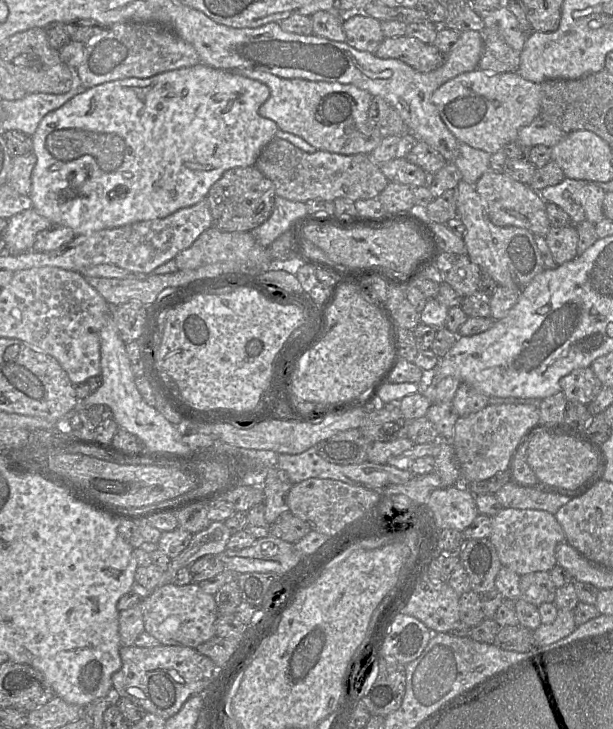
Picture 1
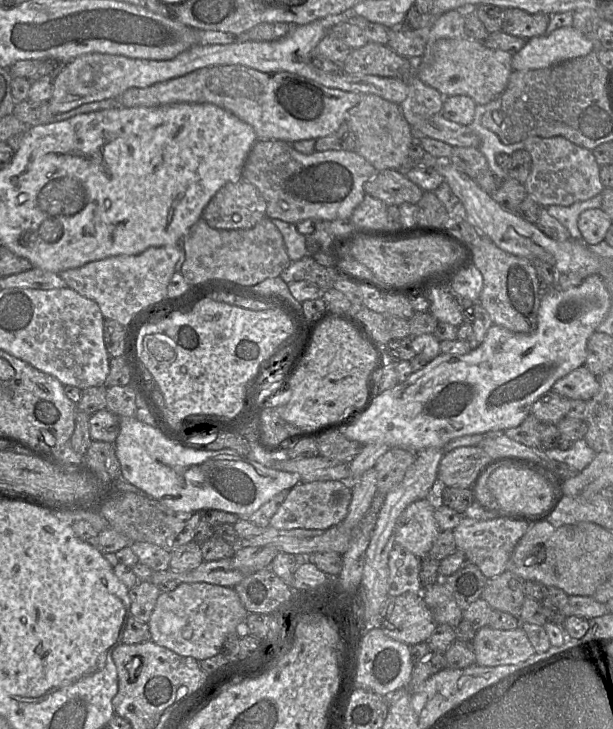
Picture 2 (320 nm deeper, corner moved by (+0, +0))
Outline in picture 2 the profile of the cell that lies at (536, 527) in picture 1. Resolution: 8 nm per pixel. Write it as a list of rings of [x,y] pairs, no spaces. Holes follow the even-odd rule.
[[[463,517],[453,529],[457,549],[465,552],[486,579],[496,577],[507,571],[508,560],[518,543],[529,529],[530,524],[523,521],[496,517],[488,520],[475,520]]]

